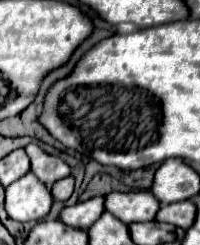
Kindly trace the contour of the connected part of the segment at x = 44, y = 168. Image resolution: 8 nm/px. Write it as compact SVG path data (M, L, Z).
M28 144L26 152L28 152L30 162L32 162L32 172L46 186L52 186L56 180L60 180L60 178L64 178L64 176L70 174L70 166L62 158L44 152L38 144Z

